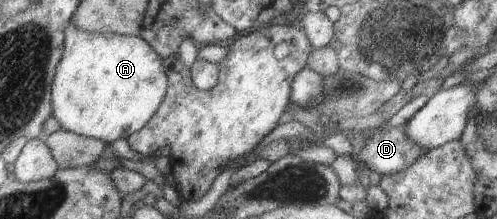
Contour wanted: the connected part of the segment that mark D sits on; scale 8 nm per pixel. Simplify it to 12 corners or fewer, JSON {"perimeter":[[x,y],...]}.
{"perimeter":[[407,122],[362,130],[352,153],[380,177],[410,166],[428,150],[408,138]]}

